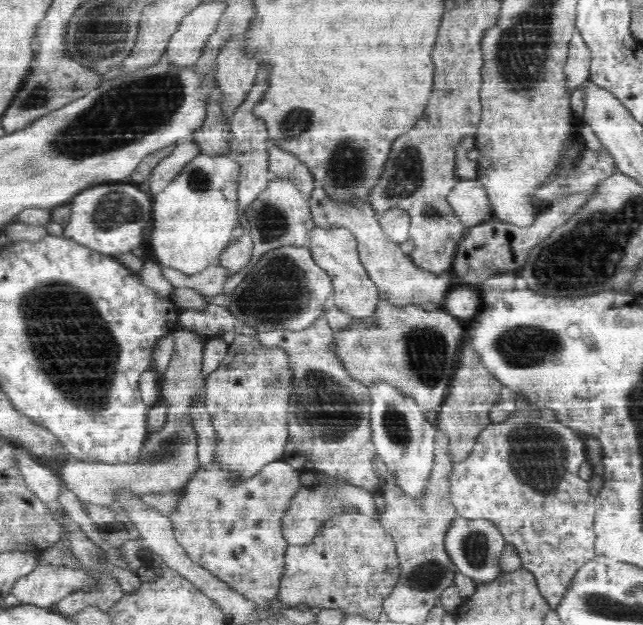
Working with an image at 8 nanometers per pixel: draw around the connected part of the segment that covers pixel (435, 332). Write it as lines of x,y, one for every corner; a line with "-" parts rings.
390,299
381,300
376,306
374,318
368,322
352,322
346,330
336,332
338,351
344,359
344,365
352,373
354,379
368,384
376,379
386,379
400,387
404,393
412,395
422,409
439,412
452,386
454,374
460,365
462,346
467,342
467,321
458,318
445,308
439,306
436,310
426,310
420,303
404,303
398,305

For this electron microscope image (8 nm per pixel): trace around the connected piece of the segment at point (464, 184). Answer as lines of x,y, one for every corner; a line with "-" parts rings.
482,179
460,180
448,201
468,228
496,219
494,205

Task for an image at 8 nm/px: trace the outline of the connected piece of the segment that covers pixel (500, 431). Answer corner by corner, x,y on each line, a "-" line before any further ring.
516,411
513,412
504,422
492,424
486,426
486,430
480,436
478,443
476,444
474,453
470,456
470,459
458,467
454,467
451,477
451,500
454,507
457,509
459,518
464,519
488,519
494,521
502,531
504,531
504,537
506,542
516,545
516,549
520,551
520,558
522,565
528,567
537,579
538,588
540,593
546,597
548,604
551,608
556,606
561,594
564,594
565,586
570,584
572,576
576,574
577,568
586,562
592,555
596,554
595,544
598,542
597,534
594,530
594,524
596,524
596,498
590,493
588,483
579,476
579,471
589,463
587,454
587,442
586,438
579,431
570,428
568,425
555,420
540,417
538,418
532,412
529,411

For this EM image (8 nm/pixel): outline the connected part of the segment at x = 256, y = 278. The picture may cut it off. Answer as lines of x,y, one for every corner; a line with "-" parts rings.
284,245
268,251
246,276
240,276
234,287
228,309
240,320
258,328
258,332
300,330
312,324
332,299
332,277
316,263
314,251
302,245

